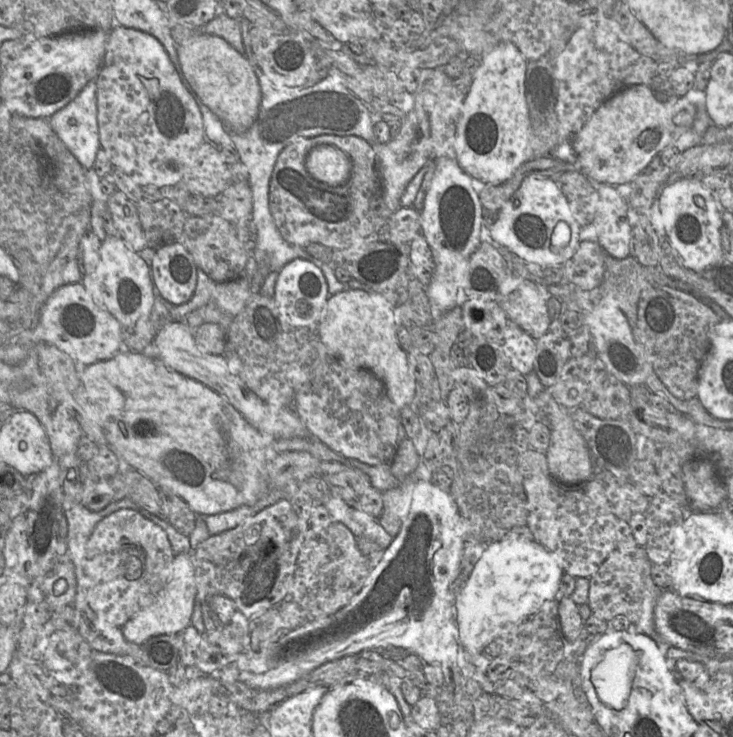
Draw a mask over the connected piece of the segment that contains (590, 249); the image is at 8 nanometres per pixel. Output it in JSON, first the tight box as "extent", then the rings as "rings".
{"extent":[563,240,605,291],"rings":[[[579,240],[575,253],[563,264],[563,282],[589,291],[599,287],[605,273],[605,254],[598,241]]]}

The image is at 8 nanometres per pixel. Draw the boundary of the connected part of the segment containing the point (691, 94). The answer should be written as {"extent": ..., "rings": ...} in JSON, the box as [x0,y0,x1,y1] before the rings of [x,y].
{"extent":[572,85,714,185],"rings":[[[631,85],[604,101],[572,140],[577,155],[577,163],[592,182],[610,185],[626,184],[647,170],[652,159],[667,147],[675,147],[680,152],[699,145],[709,126],[714,124],[706,111],[706,94],[692,88],[684,96],[659,94],[649,85]]]}

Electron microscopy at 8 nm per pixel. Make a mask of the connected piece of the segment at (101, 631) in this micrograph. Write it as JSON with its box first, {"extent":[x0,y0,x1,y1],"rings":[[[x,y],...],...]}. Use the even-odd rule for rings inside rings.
{"extent":[63,467,180,672],"rings":[[[78,467],[77,469],[69,469],[67,474],[65,475],[65,479],[63,482],[63,512],[67,521],[67,535],[65,538],[67,542],[66,554],[72,561],[76,573],[77,589],[73,606],[76,613],[76,624],[78,632],[89,644],[92,650],[112,654],[125,654],[134,658],[135,660],[142,661],[142,663],[145,663],[146,665],[152,668],[155,668],[159,671],[167,672],[176,662],[179,661],[180,634],[162,634],[158,636],[153,636],[147,639],[143,644],[137,645],[127,642],[122,633],[122,627],[125,625],[125,623],[129,619],[131,619],[135,614],[137,614],[141,609],[150,605],[158,596],[158,594],[162,591],[162,589],[166,586],[167,582],[169,581],[170,566],[175,556],[165,531],[151,520],[145,518],[140,513],[141,509],[143,508],[136,505],[130,499],[123,498],[116,502],[110,503],[108,506],[106,506],[100,511],[88,510],[81,503],[81,478],[78,475]]]}

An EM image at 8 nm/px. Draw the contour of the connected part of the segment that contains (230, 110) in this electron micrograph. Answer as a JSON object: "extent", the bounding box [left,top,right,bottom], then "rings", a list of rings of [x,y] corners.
{"extent":[178,33,261,133],"rings":[[[195,33],[178,46],[178,56],[185,78],[203,102],[231,133],[248,130],[260,108],[261,91],[257,75],[244,54],[219,36]]]}

